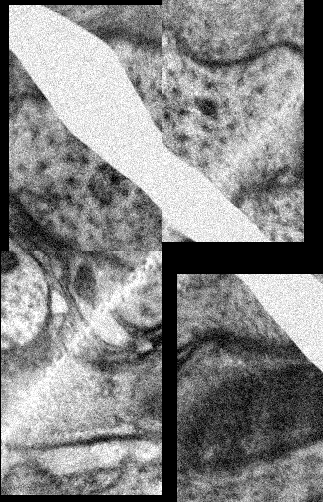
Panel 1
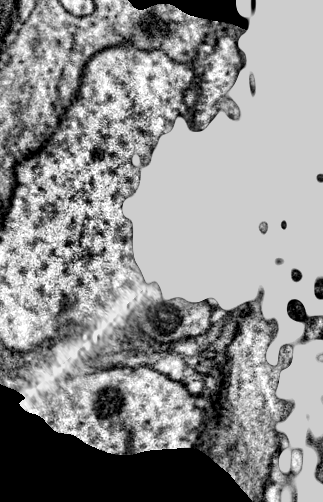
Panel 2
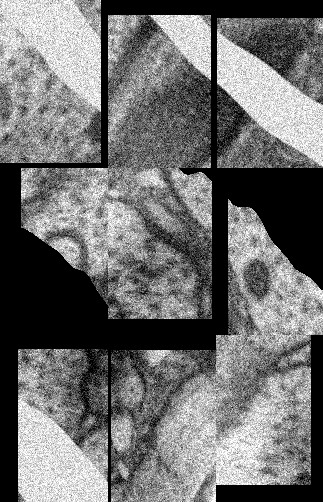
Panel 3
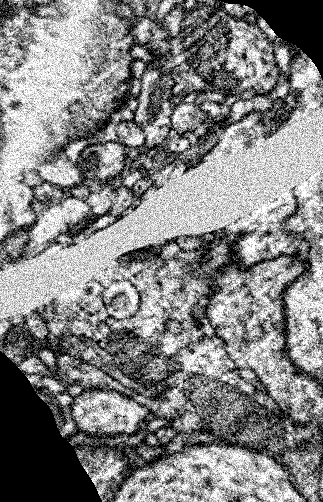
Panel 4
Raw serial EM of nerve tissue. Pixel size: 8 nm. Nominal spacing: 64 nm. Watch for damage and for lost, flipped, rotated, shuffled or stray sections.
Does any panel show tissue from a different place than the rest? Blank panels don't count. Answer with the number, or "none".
4

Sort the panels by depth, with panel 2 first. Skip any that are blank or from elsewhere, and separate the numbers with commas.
2, 1, 3

